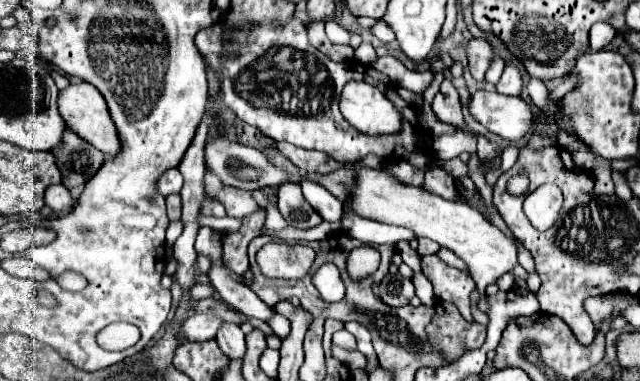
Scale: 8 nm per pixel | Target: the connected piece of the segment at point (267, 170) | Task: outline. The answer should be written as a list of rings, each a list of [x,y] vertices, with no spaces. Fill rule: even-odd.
[[[219,139],[219,141],[207,141],[205,147],[205,161],[207,167],[229,187],[237,187],[237,189],[245,189],[245,191],[255,191],[261,187],[279,187],[283,183],[291,183],[297,179],[291,179],[289,173],[277,165],[273,165],[259,149],[249,147],[249,145],[241,145],[237,141],[229,141],[229,139]]]

